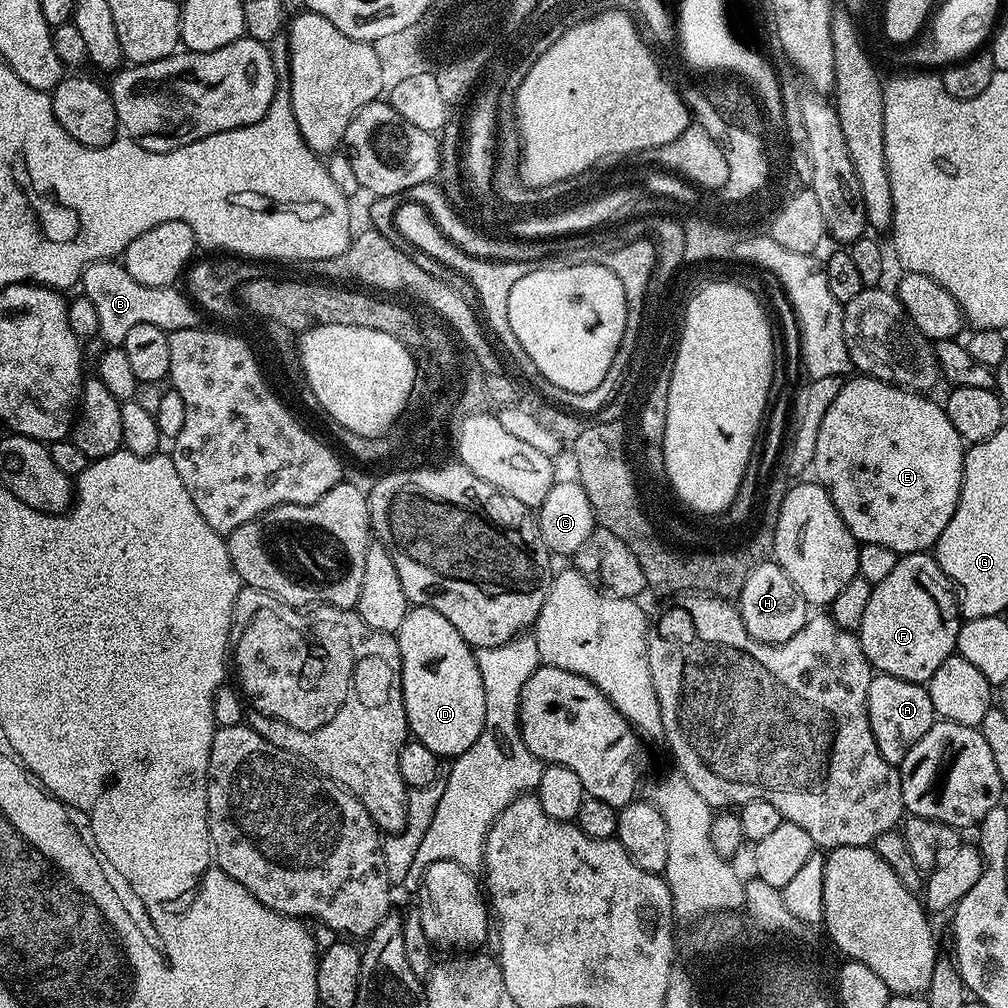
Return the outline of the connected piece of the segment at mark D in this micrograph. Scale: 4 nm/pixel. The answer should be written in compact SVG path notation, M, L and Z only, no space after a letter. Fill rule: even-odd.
M409 607L406 618L402 618L402 626L394 633L402 662L402 694L404 709L408 719L408 731L422 746L434 750L441 758L461 756L474 742L478 742L478 734L482 734L482 726L486 722L486 690L482 690L482 674L478 674L478 662L471 644L467 644L450 626L447 618L442 618L438 610Z

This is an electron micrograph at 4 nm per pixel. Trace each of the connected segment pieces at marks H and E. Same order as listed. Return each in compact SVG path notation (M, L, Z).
M771 559L763 560L761 564L754 566L754 570L750 570L746 586L742 586L738 597L738 607L748 633L763 644L781 644L794 638L794 634L798 634L798 630L806 626L810 615L808 601L802 598L794 582L790 582L779 564Z
M873 376L853 377L841 383L838 398L830 402L830 410L822 417L811 467L816 472L815 483L828 491L842 522L860 544L890 546L897 554L928 552L946 530L946 522L954 518L964 481L966 442L954 430L954 422L950 422L943 407L927 400L927 395L909 392Z

